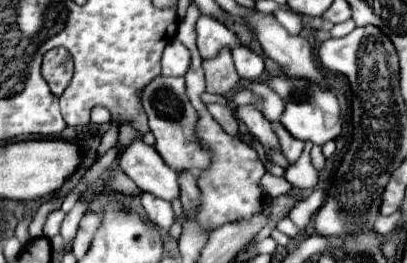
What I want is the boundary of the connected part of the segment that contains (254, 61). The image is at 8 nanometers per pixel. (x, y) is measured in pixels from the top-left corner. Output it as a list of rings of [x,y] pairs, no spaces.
[[[242,44],[236,46],[236,50],[232,50],[232,56],[234,56],[234,64],[240,78],[258,80],[260,74],[264,72],[264,60],[248,46],[242,46]]]

